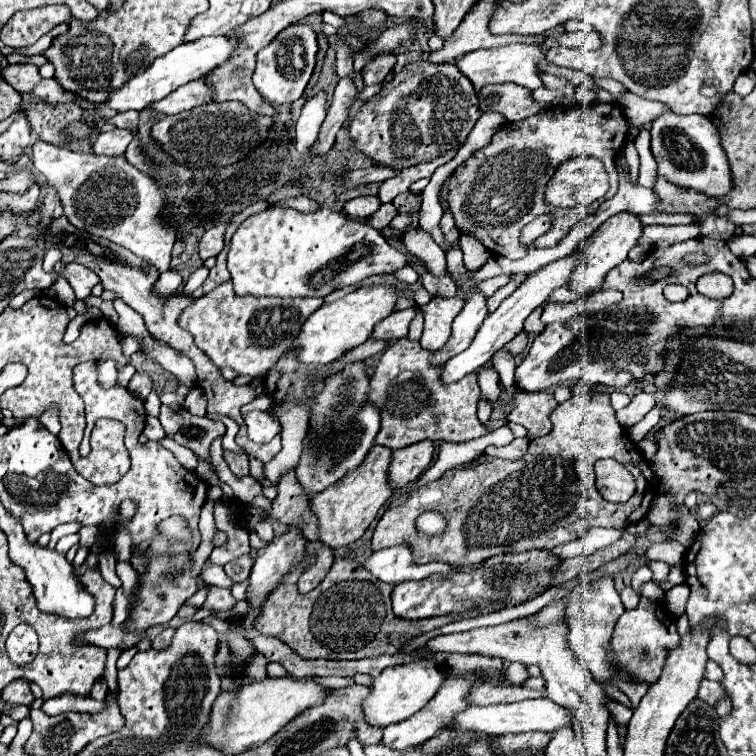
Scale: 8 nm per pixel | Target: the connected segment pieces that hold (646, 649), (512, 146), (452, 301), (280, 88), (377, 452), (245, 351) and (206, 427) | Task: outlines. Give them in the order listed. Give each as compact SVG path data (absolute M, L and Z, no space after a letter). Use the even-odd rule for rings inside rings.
M641 598L637 608L625 610L623 616L617 620L609 648L611 648L611 660L615 660L615 664L619 664L621 668L627 668L627 672L635 676L635 682L653 684L659 678L667 652L673 650L677 644L679 644L677 624L671 618L671 614L665 610L665 606Z
M597 102L589 108L557 106L539 112L531 118L505 124L499 128L491 142L473 152L465 162L461 162L453 174L443 182L441 190L447 190L445 206L455 218L455 226L463 234L477 238L491 254L505 258L523 258L525 248L519 244L521 228L541 214L553 214L553 228L537 240L537 248L555 246L569 230L581 222L585 216L599 208L599 200L591 206L575 208L553 208L545 204L543 192L547 180L555 174L555 168L571 156L593 156L599 158L609 174L611 188L603 196L605 200L617 192L617 170L611 168L611 160L617 158L623 144L627 142L627 118L615 110L607 108L607 102ZM491 244L501 248L491 248Z
M433 296L425 306L421 306L421 312L425 316L425 326L423 326L423 336L419 344L425 350L439 350L451 336L451 322L455 316L461 312L465 302L459 296L453 298L441 298Z
M293 24L271 40L269 46L265 46L257 54L257 68L253 74L255 88L261 92L261 96L271 104L287 104L301 98L313 68L317 62L317 32L307 24Z
M373 446L361 466L351 470L343 480L333 484L321 494L311 498L311 512L317 516L317 536L319 542L329 548L349 546L351 542L359 540L369 524L375 520L381 506L391 498L391 484L387 480L391 462L391 450L383 446Z
M225 280L187 306L179 316L179 326L191 332L195 344L217 368L233 368L237 374L259 376L291 346L295 334L319 304L323 304L321 298L279 300L267 296L235 296L231 280Z
M167 405L161 406L159 420L169 438L193 450L197 460L205 460L211 466L211 472L215 472L209 458L209 448L215 438L225 434L223 422L199 418L183 408L175 410Z

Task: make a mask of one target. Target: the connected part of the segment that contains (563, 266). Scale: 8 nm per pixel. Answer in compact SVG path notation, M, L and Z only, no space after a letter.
M569 254L567 258L561 258L561 260L557 260L557 262L551 262L551 264L543 266L543 268L539 268L537 272L529 274L527 280L525 280L507 300L503 300L501 306L499 306L495 312L491 312L491 314L483 320L483 324L479 326L479 330L477 330L473 342L469 344L469 348L463 350L461 354L453 356L453 358L443 366L443 370L441 370L441 382L443 382L443 384L453 384L455 380L461 380L463 376L467 376L467 374L479 370L481 366L485 366L485 364L491 360L491 356L493 356L499 348L503 348L509 340L513 340L513 338L523 330L525 318L527 318L537 306L541 306L541 304L547 300L547 296L549 296L555 288L559 288L559 286L565 284L563 280L567 280L567 276L571 274L571 268L575 268L577 264L579 264L579 258L577 258L575 254Z

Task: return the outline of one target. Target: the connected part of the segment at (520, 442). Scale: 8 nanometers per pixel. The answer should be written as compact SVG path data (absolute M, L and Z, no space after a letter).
M515 438L511 444L507 446L487 446L487 454L495 456L495 458L507 458L507 460L515 460L515 458L521 458L525 452L527 452L527 446L529 446L529 440L527 438Z

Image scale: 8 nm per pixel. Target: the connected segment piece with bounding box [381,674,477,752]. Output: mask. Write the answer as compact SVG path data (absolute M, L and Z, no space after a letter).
M469 674L467 678L459 678L459 676L449 676L441 688L437 690L437 694L419 710L415 712L411 718L399 722L399 724L391 724L387 728L383 728L383 738L381 738L381 744L391 748L391 750L407 750L407 748L413 748L413 746L419 746L423 742L427 742L429 738L433 738L439 730L443 730L447 726L447 722L451 720L451 716L455 716L457 712L465 710L467 708L467 702L465 702L465 696L469 692L469 688L473 686L473 680L477 676Z

